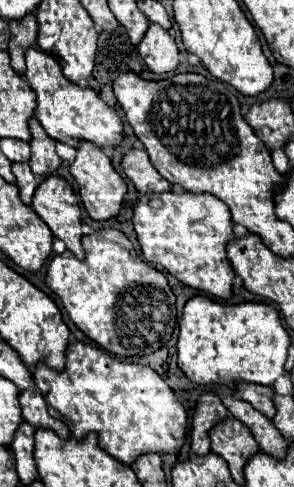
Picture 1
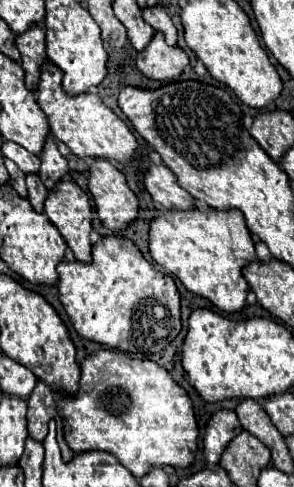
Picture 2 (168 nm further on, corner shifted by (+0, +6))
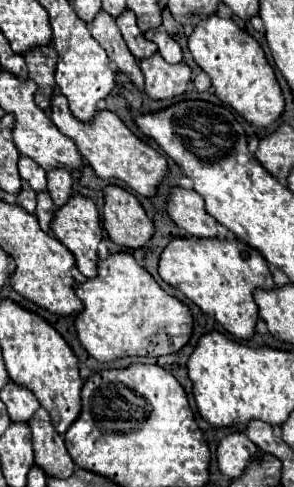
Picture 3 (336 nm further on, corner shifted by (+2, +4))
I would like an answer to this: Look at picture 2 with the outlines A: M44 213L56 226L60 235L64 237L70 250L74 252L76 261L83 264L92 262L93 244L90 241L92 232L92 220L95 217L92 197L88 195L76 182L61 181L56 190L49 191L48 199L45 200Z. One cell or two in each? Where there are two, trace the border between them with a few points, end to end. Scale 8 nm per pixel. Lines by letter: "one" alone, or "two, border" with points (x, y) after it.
A: one

